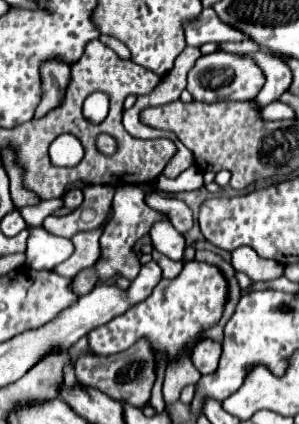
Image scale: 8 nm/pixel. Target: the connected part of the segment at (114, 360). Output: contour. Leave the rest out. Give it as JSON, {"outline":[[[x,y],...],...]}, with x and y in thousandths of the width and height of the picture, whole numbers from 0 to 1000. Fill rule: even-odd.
{"outline":[[[462,800],[435,823],[388,837],[281,833],[254,847],[254,894],[274,908],[321,913],[388,946],[421,946],[448,960],[482,960],[502,941],[508,908],[522,899],[522,842],[495,800]]]}

